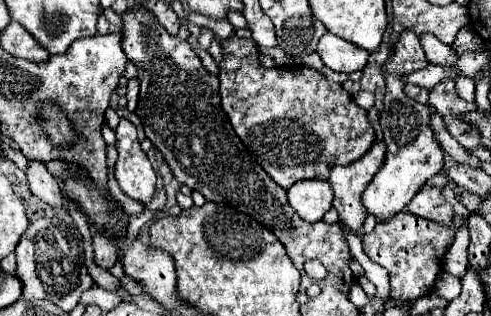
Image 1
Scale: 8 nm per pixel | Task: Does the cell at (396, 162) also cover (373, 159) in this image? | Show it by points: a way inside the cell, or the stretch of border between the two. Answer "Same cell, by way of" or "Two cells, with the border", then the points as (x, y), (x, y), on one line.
Two cells, with the border (361, 197), (367, 185), (369, 185), (373, 177), (384, 165), (387, 148), (386, 142), (383, 139)

